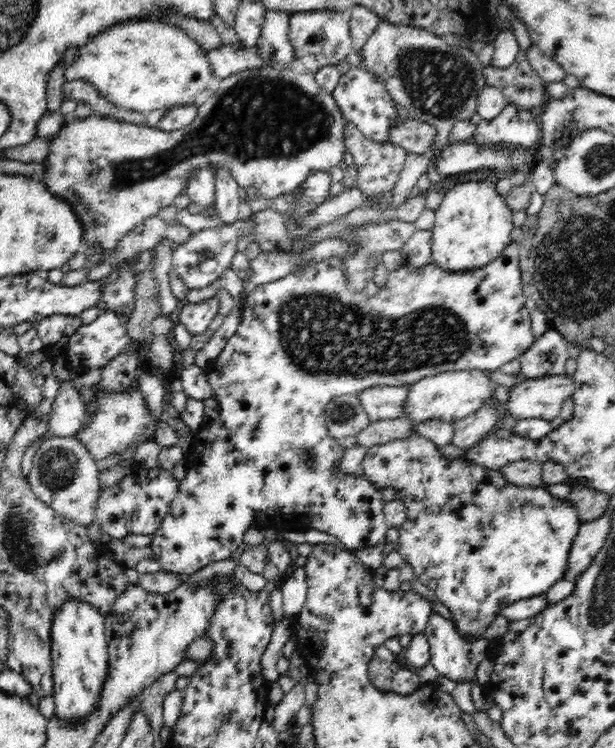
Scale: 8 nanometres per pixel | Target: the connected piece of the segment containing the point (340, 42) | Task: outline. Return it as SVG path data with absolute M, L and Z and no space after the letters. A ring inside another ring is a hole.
M310 10L292 14L289 21L288 37L294 47L294 55L310 73L326 65L336 65L353 51L347 14L336 10Z

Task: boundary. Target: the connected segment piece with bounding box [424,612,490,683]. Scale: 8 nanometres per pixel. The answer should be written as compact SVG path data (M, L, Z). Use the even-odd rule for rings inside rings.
M434 612L426 626L425 634L429 642L430 662L440 675L453 680L454 682L474 682L476 681L476 668L482 660L489 658L487 652L488 643L484 638L478 638L470 642L460 637L455 625L450 619L444 619L441 615Z

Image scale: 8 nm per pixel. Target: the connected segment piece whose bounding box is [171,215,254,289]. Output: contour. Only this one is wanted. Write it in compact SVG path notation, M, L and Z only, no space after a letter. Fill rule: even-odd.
M253 215L249 220L238 219L235 223L207 228L190 235L190 238L177 245L171 256L173 270L177 278L184 282L188 289L199 289L220 283L223 272L232 264L236 254L236 244L240 236L248 236L254 232Z

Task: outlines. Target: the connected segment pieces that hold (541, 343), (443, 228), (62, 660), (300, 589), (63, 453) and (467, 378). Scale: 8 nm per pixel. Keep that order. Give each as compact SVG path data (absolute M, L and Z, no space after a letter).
M548 329L517 360L526 379L540 379L549 375L565 375L565 366L570 358L569 344L555 330Z
M468 181L458 183L443 194L440 206L435 210L435 223L431 236L431 262L448 272L474 270L496 260L510 244L512 232L512 211L505 202L505 197L496 193L491 181Z
M68 598L53 618L51 627L50 660L53 664L54 714L76 724L90 716L98 702L108 674L108 641L105 615L87 602Z
M296 564L280 589L283 594L285 616L293 619L302 610L307 599L308 583L303 567Z
M52 437L40 442L28 474L32 490L40 500L80 524L95 522L96 506L101 496L100 470L86 445L76 437Z
M485 371L444 372L424 378L408 388L404 418L413 424L413 428L432 421L453 424L483 408L482 404L493 398L496 386Z

